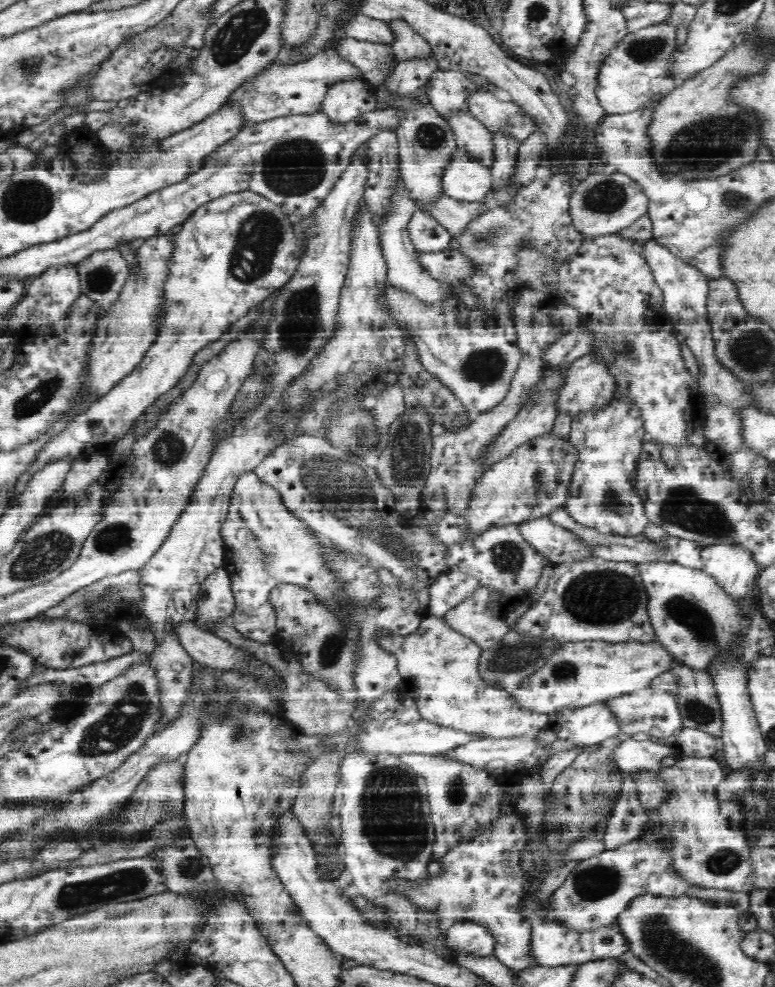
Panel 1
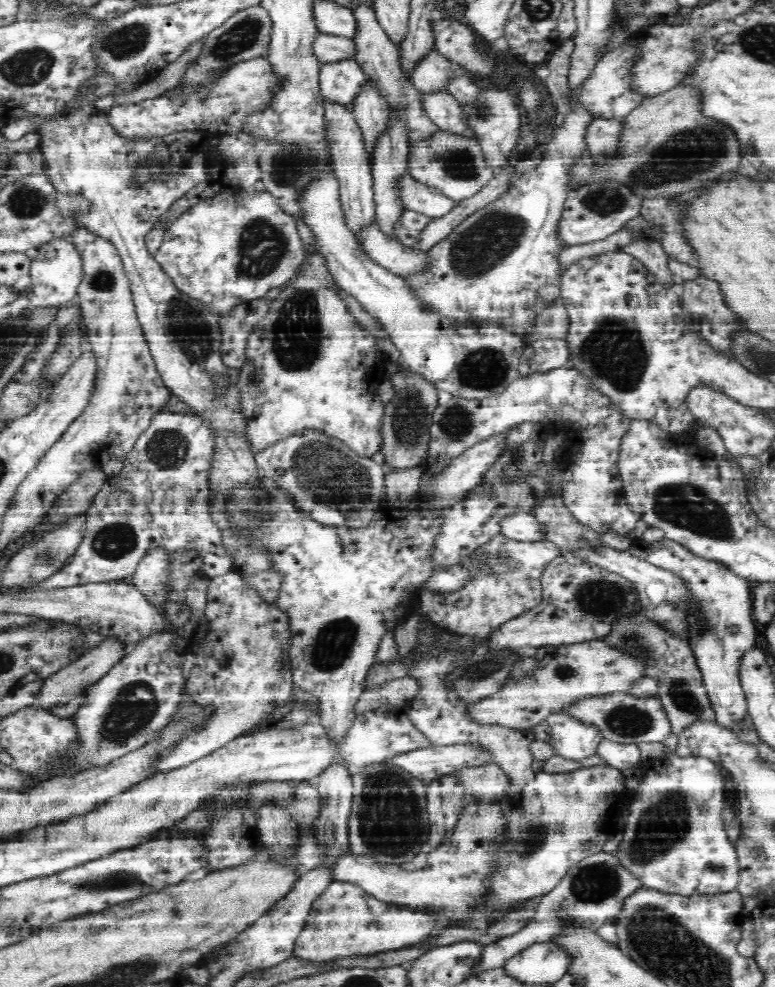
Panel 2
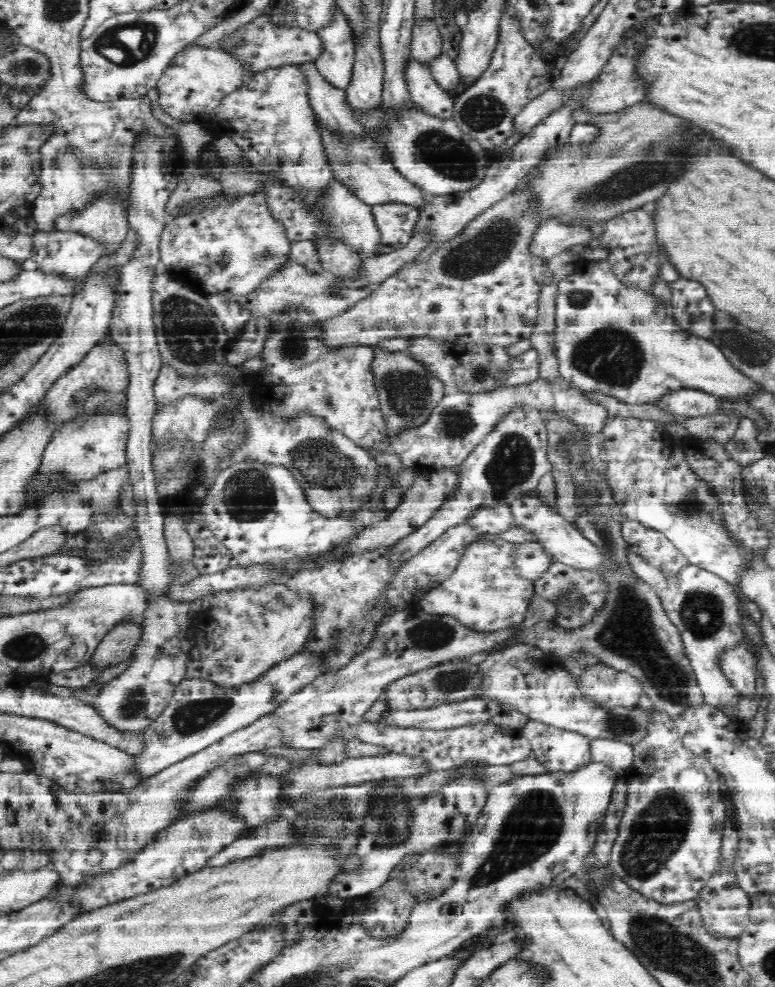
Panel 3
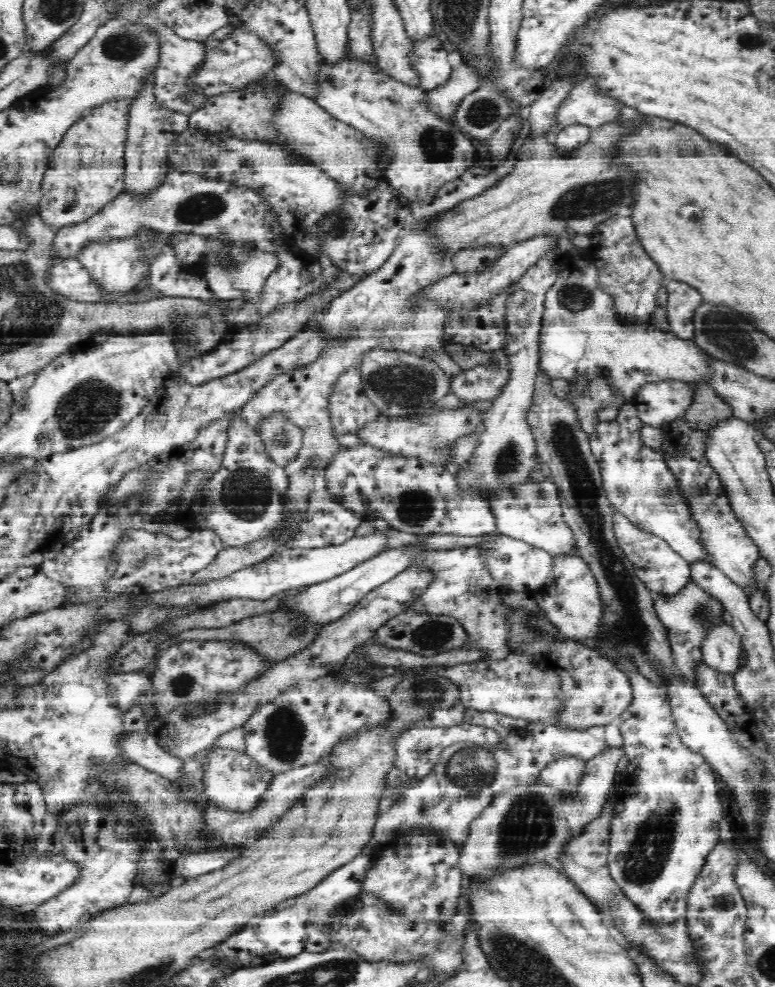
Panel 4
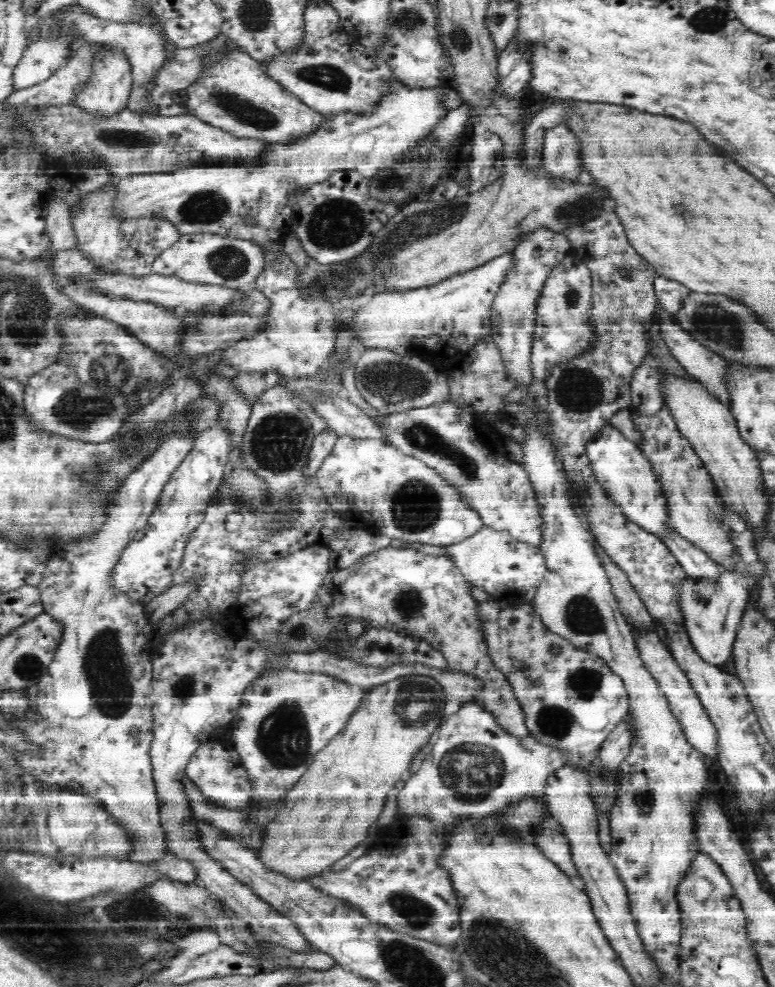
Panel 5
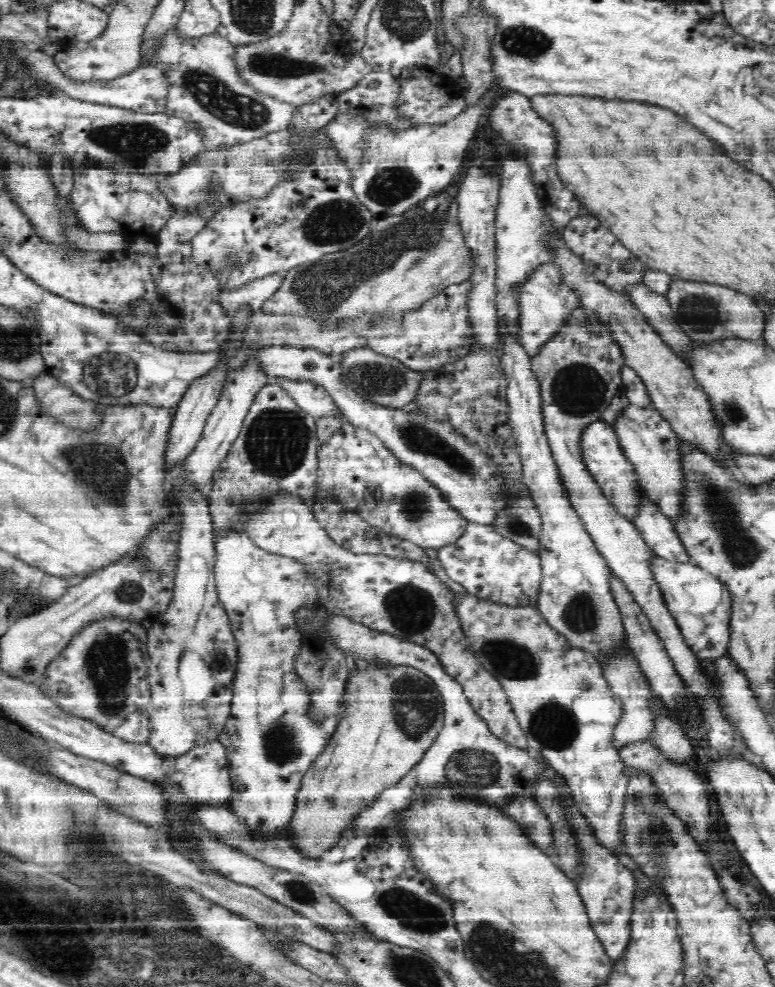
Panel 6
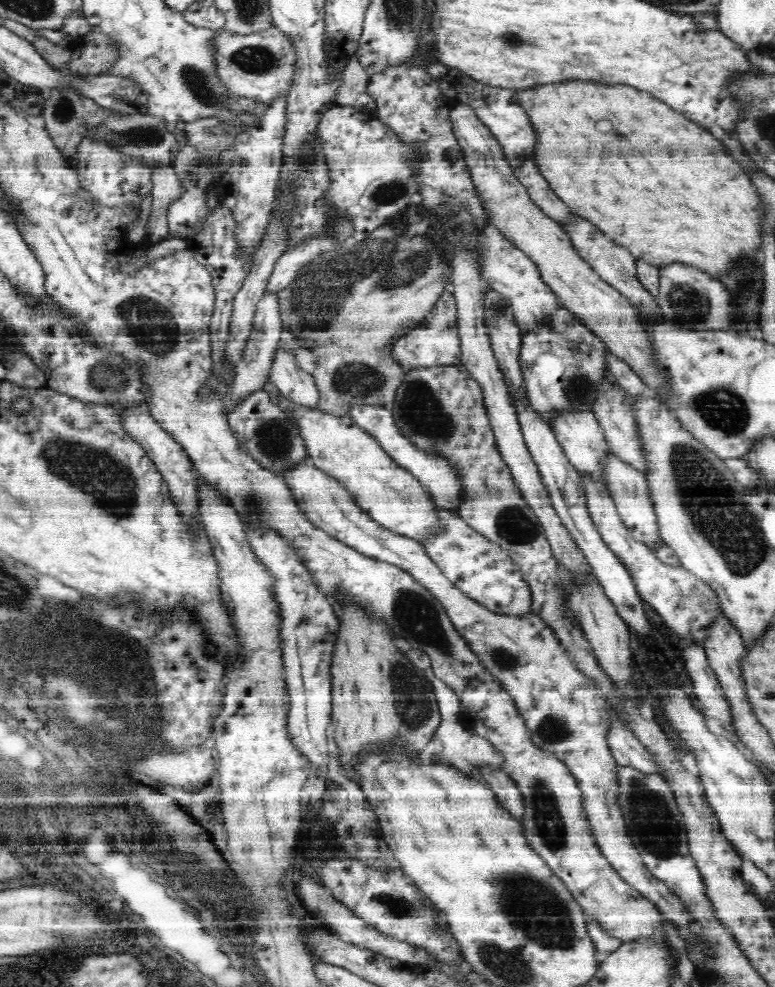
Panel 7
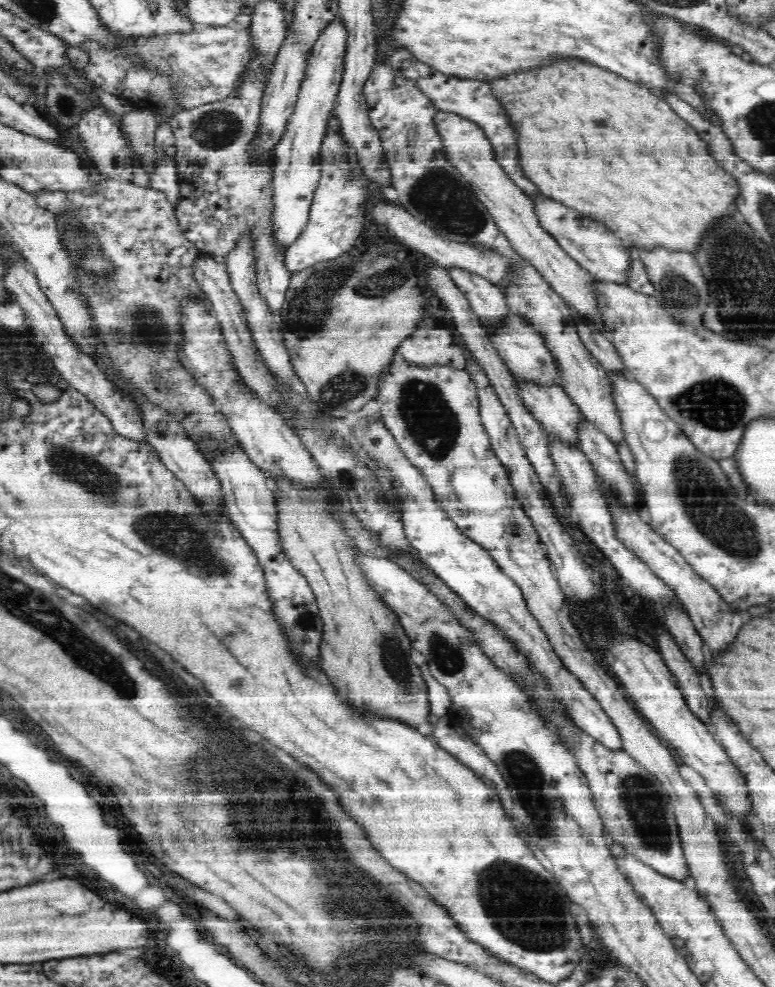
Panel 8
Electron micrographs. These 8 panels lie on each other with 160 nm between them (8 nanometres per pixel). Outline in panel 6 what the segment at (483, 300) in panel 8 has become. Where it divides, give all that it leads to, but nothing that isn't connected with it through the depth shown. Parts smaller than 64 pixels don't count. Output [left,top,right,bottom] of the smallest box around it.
[500,342,632,659]

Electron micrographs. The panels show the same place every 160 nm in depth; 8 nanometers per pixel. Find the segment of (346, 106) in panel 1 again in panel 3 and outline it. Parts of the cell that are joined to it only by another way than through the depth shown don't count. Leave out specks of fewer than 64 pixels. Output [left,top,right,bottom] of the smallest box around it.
[314,12,357,91]

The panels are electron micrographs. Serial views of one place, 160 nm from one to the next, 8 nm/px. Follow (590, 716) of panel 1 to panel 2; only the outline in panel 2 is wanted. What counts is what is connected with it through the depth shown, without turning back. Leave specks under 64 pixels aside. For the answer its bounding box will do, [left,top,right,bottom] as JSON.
[535,711,606,760]

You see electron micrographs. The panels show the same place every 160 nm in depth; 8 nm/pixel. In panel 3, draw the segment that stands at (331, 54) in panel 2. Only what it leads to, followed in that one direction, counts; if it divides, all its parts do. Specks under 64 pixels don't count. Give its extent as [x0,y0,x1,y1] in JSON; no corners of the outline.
[230,14,324,74]

